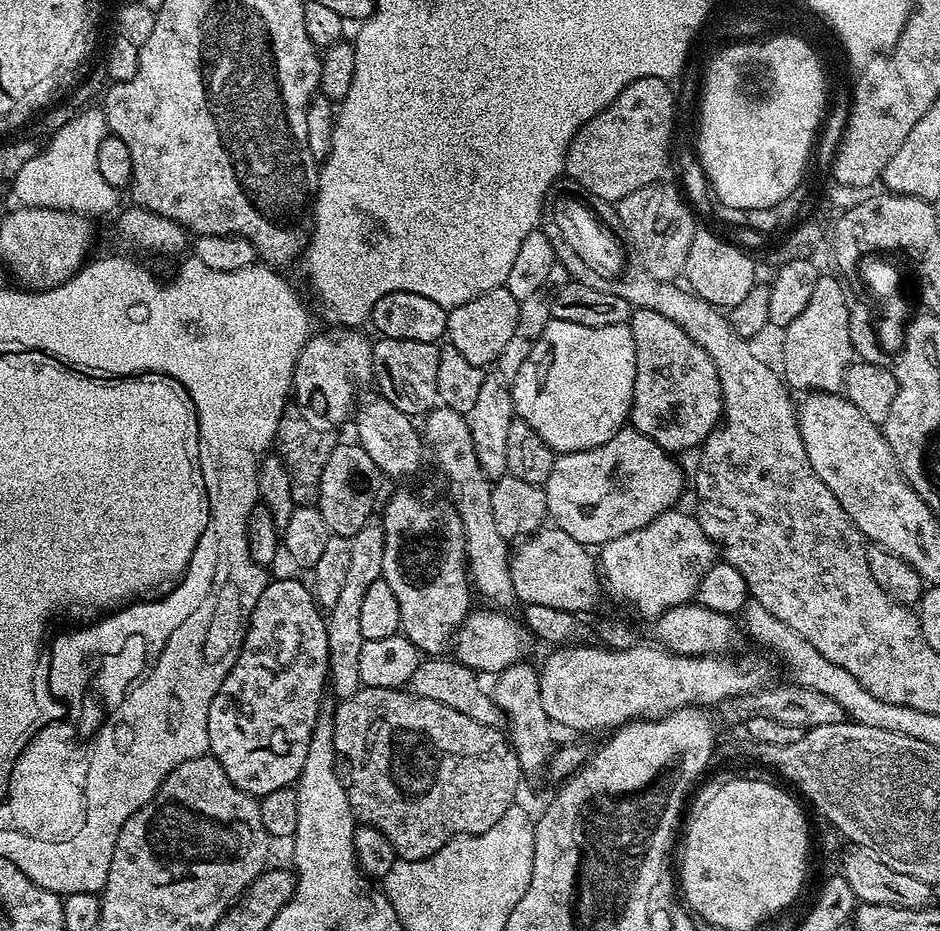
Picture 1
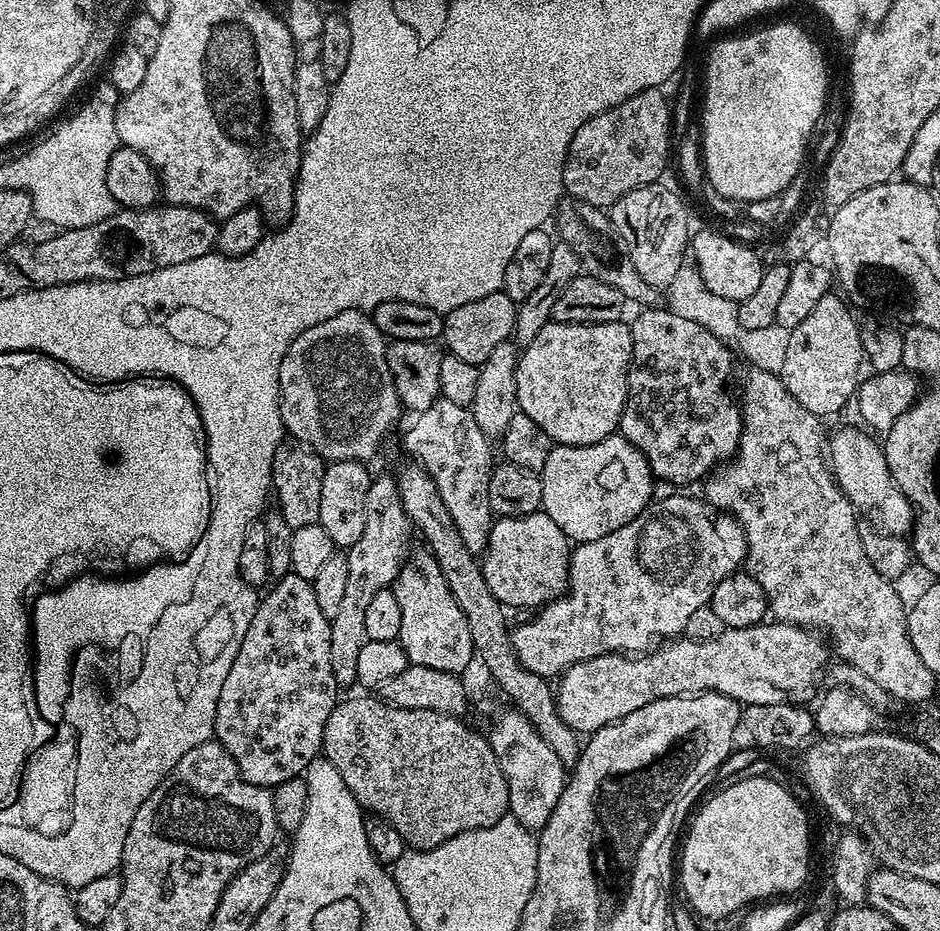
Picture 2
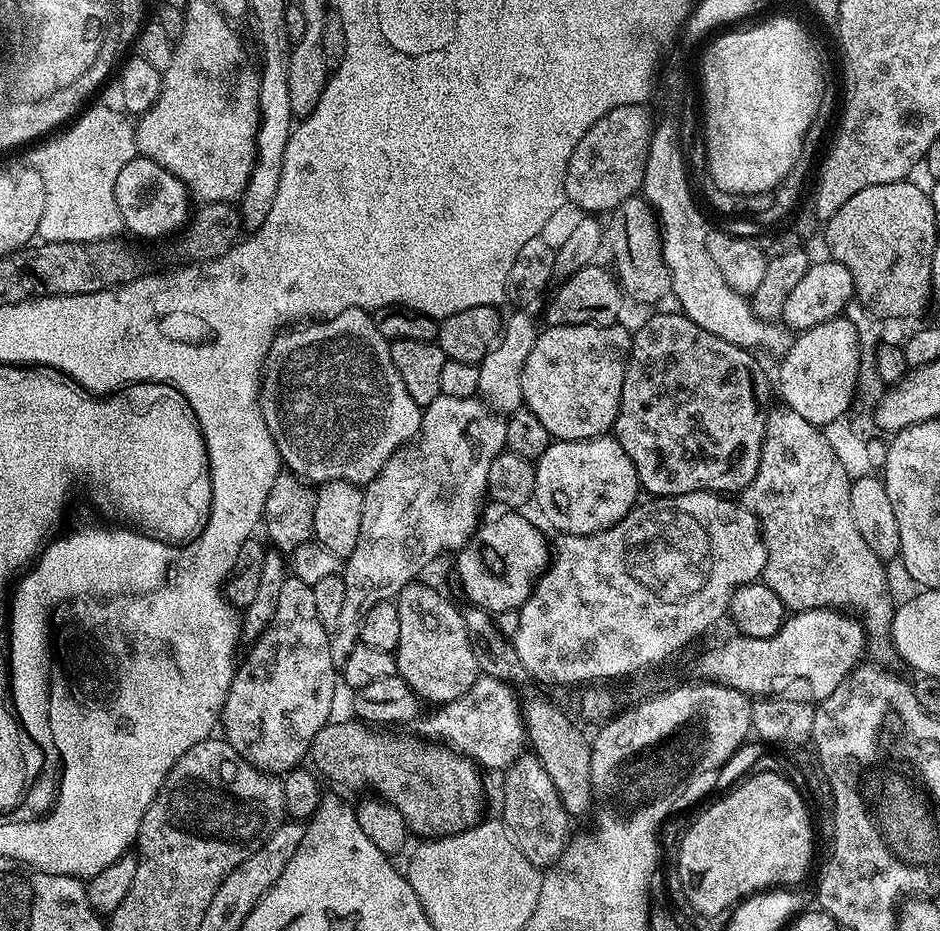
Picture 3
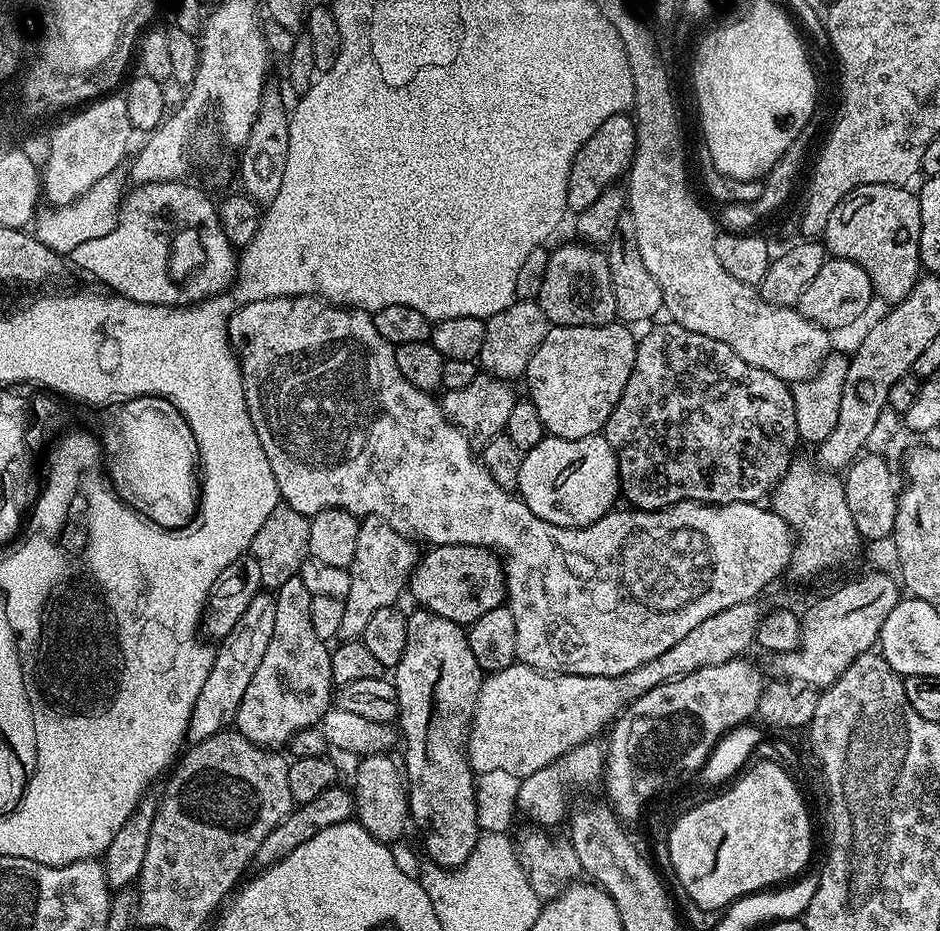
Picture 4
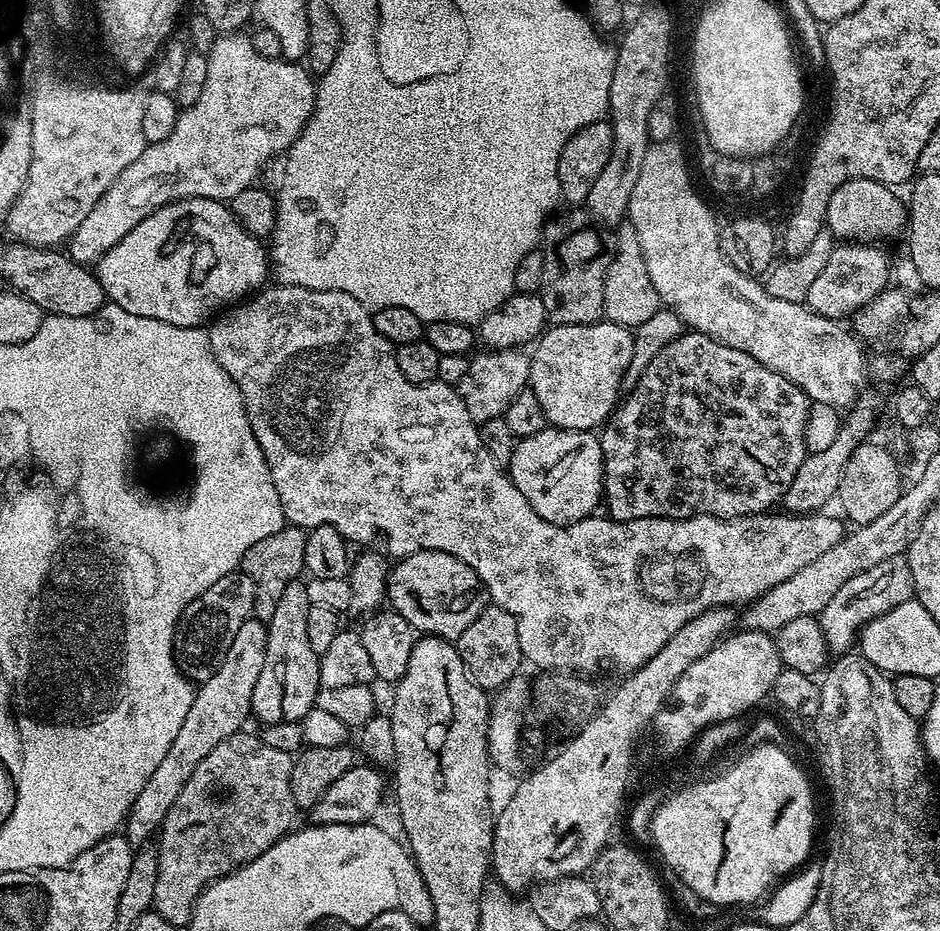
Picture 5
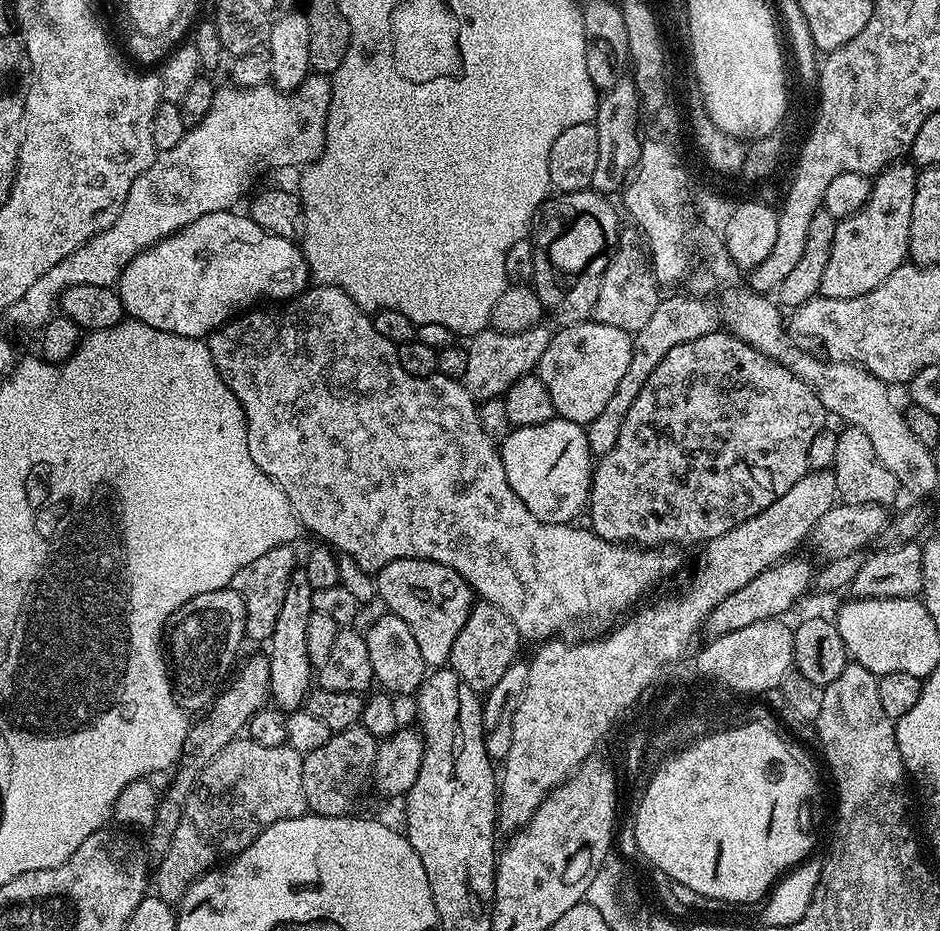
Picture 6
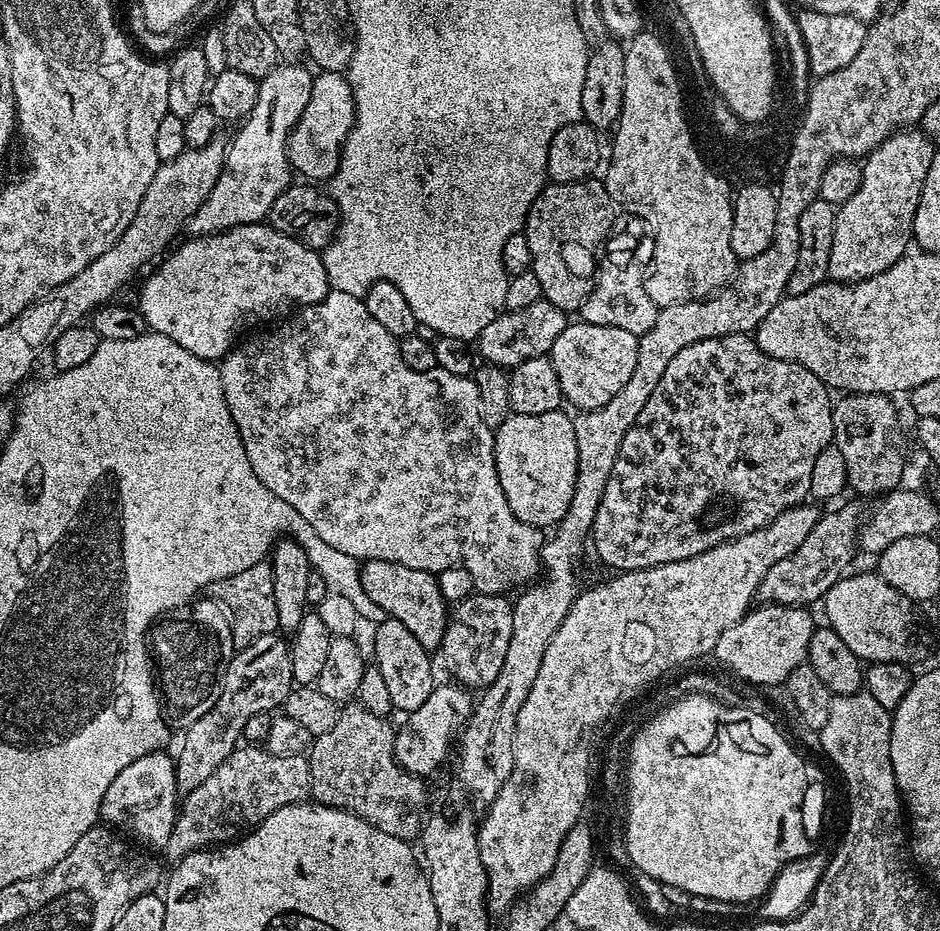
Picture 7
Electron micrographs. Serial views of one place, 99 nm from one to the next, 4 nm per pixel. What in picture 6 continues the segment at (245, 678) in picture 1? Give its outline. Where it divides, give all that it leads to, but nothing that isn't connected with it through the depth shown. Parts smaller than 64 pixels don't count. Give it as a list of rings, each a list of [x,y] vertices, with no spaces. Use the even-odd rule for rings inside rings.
[[[296,570],[290,578],[279,611],[278,622],[267,645],[266,655],[270,662],[270,700],[275,707],[285,713],[295,712],[307,701],[314,684],[314,669],[306,654],[306,622],[310,622],[312,613],[313,588],[302,570]]]

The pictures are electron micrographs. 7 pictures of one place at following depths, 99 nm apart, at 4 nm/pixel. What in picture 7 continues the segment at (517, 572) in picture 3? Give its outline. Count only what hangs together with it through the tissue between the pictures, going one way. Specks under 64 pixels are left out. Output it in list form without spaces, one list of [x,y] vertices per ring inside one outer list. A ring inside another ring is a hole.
[[[365,560],[360,570],[362,590],[366,590],[370,602],[382,606],[389,618],[402,622],[402,626],[429,650],[441,647],[450,615],[449,605],[444,605],[444,592],[436,580],[439,579],[426,570],[414,570],[385,560]]]

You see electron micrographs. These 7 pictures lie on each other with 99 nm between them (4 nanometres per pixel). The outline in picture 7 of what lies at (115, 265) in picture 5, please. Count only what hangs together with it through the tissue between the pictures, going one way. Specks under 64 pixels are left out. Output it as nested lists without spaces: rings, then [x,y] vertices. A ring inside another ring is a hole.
[[[264,222],[258,224],[240,224],[236,228],[227,228],[225,232],[214,232],[211,236],[192,236],[188,238],[188,241],[186,241],[181,248],[175,248],[176,247],[173,247],[171,251],[155,265],[157,268],[149,274],[148,281],[141,286],[138,307],[151,331],[162,334],[174,342],[178,342],[178,346],[182,346],[182,350],[190,350],[190,354],[194,354],[203,360],[210,360],[213,362],[223,360],[224,357],[232,351],[237,341],[245,335],[244,328],[252,328],[255,324],[265,323],[264,325],[267,325],[269,322],[275,321],[277,318],[283,317],[293,310],[299,310],[311,304],[322,302],[324,295],[330,291],[330,285],[326,278],[326,266],[324,265],[323,255],[315,248],[307,248],[302,242],[298,242],[289,236],[284,236],[278,230],[274,230]]]

